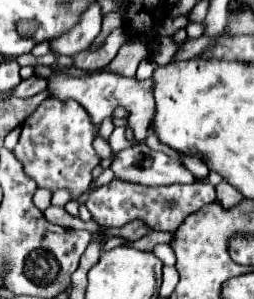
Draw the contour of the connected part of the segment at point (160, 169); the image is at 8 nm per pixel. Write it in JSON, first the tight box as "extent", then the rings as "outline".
{"extent":[111,143,199,185],"outline":[[[133,143],[117,153],[111,163],[115,177],[139,185],[197,183],[199,179],[177,159],[149,149],[145,143]]]}

